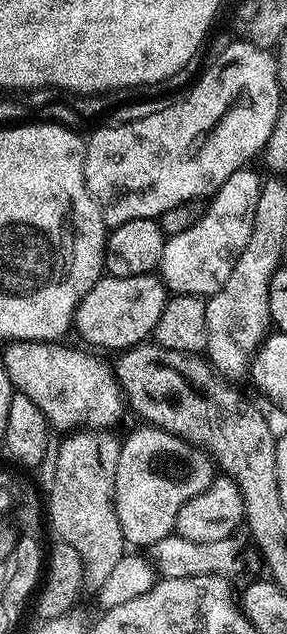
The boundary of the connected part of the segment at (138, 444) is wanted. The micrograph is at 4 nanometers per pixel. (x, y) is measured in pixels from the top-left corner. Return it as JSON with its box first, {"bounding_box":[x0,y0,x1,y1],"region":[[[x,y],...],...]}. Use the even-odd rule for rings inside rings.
{"bounding_box":[115,423,215,547],"region":[[[148,423],[140,427],[142,429],[135,430],[129,438],[126,436],[121,442],[119,467],[115,467],[115,511],[119,515],[119,527],[123,527],[126,542],[130,546],[151,547],[176,530],[177,516],[187,499],[195,499],[195,495],[211,487],[215,476],[215,462],[204,448],[183,437],[177,437],[174,433]]]}

